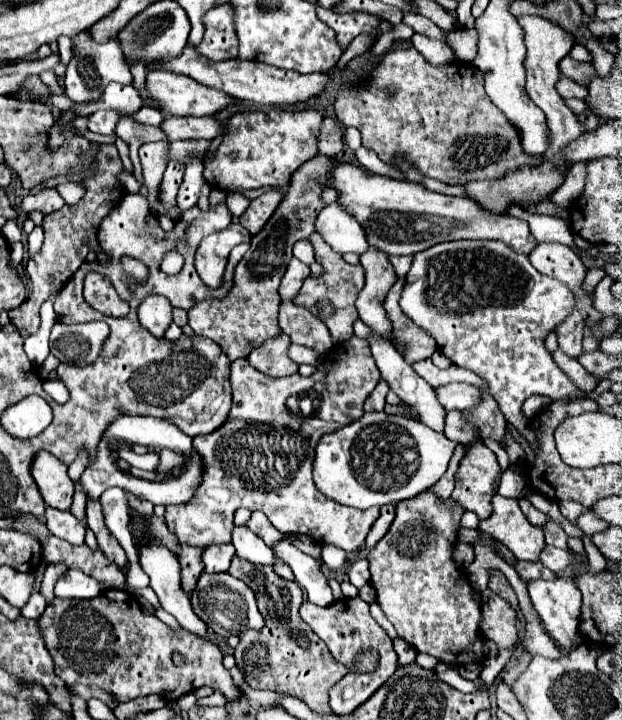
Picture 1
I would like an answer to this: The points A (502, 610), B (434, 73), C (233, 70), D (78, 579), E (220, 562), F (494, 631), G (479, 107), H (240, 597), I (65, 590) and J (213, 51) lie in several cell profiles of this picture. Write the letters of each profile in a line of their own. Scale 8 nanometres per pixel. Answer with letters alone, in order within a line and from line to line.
A F
B G
C
D I
E
H
J

